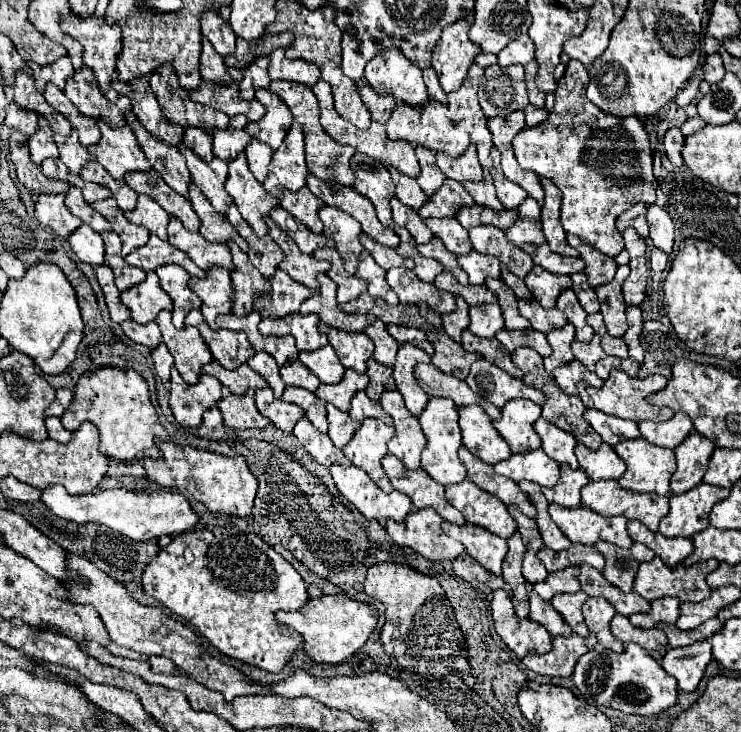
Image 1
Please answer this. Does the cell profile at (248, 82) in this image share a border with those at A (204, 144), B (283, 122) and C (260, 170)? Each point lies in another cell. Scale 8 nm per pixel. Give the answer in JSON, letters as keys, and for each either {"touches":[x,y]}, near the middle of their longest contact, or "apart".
{"A":"apart","B":{"touches":[258,88]},"C":"apart"}

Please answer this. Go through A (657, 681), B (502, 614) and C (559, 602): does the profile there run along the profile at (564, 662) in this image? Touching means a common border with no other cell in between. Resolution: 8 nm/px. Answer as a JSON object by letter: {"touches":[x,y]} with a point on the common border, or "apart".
{"A":{"touches":[580,656]},"B":{"touches":[539,653]},"C":{"touches":[580,635]}}

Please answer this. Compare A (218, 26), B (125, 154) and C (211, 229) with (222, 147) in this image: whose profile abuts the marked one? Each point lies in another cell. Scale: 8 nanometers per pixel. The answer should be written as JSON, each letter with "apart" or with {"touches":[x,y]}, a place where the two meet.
{"A":"apart","B":"apart","C":"apart"}

